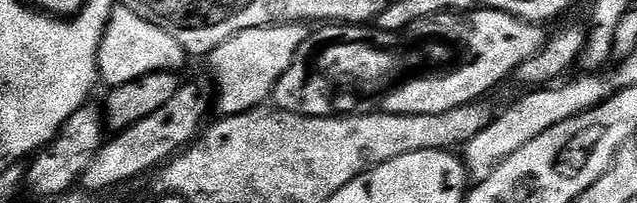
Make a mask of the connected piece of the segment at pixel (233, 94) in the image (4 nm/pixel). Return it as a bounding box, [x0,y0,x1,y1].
[209,23,309,117]

